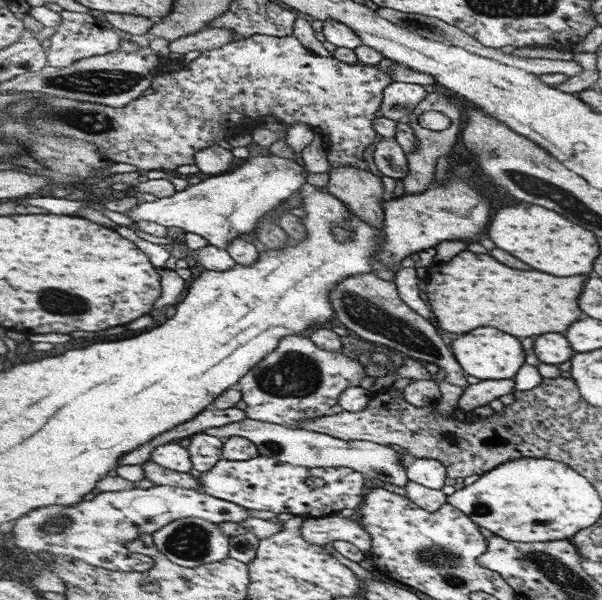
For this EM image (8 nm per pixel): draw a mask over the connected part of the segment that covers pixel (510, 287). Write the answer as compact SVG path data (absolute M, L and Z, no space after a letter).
M468 250L461 251L456 254L453 259L448 263L442 265L440 263L432 264L428 268L429 280L426 285L426 296L428 296L428 305L431 312L434 313L433 322L436 326L442 328L446 332L452 332L452 334L464 334L464 332L470 332L478 326L494 326L498 330L506 330L508 334L518 334L522 338L528 338L528 336L540 336L540 334L546 334L546 332L564 332L572 322L576 322L580 316L582 316L582 310L578 308L578 296L582 292L582 284L586 280L586 276L570 276L570 278L558 278L558 276L552 276L552 274L542 274L538 270L514 270L514 268L508 268L504 264L500 264L498 260L494 260L492 256L488 254L474 254L474 252L468 252Z

